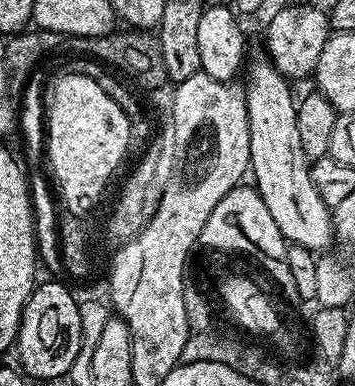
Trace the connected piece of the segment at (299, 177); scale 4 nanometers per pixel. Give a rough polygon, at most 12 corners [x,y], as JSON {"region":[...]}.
{"region":[[246,64],[250,174],[288,244],[333,243],[292,84]]}

